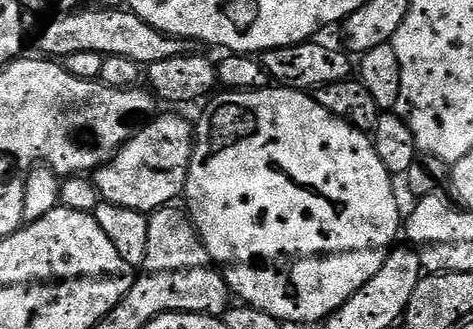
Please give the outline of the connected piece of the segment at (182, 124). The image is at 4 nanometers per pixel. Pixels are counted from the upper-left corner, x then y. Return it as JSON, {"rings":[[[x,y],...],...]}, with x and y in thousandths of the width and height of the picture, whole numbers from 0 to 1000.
{"rings":[[[353,337],[347,356],[330,353],[313,365],[300,386],[288,392],[285,407],[243,462],[237,489],[228,489],[214,514],[203,514],[197,553],[207,574],[218,611],[239,617],[247,629],[273,629],[313,653],[364,620],[370,596],[385,590],[395,571],[395,535],[404,520],[408,474],[408,380],[387,356],[376,356],[376,340]]]}

